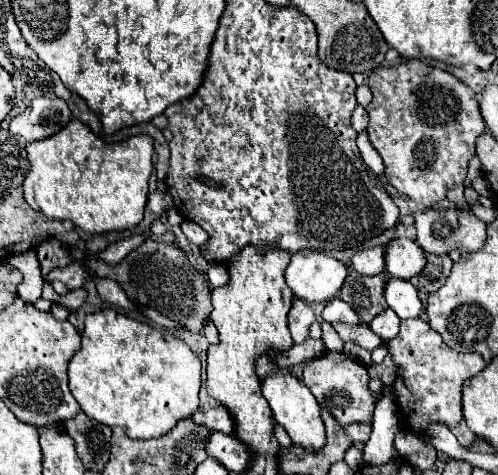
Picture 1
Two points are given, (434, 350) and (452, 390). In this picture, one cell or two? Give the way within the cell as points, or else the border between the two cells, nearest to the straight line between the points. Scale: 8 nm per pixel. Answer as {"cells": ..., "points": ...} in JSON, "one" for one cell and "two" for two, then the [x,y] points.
{"cells":"one","points":[[457,382]]}

